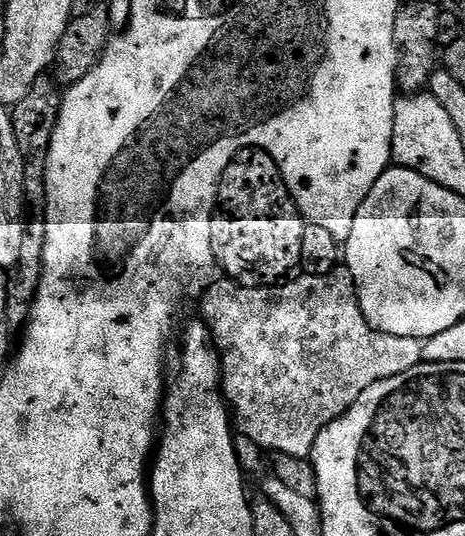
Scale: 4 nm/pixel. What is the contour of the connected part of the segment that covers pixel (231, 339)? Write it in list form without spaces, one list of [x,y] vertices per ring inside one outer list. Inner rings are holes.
[[[336,267],[329,274],[317,275],[316,277],[299,275],[278,285],[266,285],[260,289],[250,289],[244,285],[236,285],[230,279],[222,280],[217,282],[216,285],[208,287],[207,294],[203,297],[203,314],[201,314],[201,317],[211,330],[211,339],[216,353],[219,354],[221,392],[224,401],[229,406],[234,428],[240,433],[249,435],[249,439],[253,439],[253,443],[257,443],[260,450],[271,449],[272,454],[284,453],[294,457],[310,458],[317,435],[321,435],[323,428],[336,421],[342,413],[347,413],[349,407],[353,407],[353,403],[357,403],[360,395],[369,387],[373,387],[373,383],[393,379],[393,375],[401,375],[413,367],[424,364],[423,342],[412,337],[385,335],[374,329],[365,319],[365,315],[359,306],[359,295],[355,292],[355,281],[351,277],[351,272],[345,267]]]

